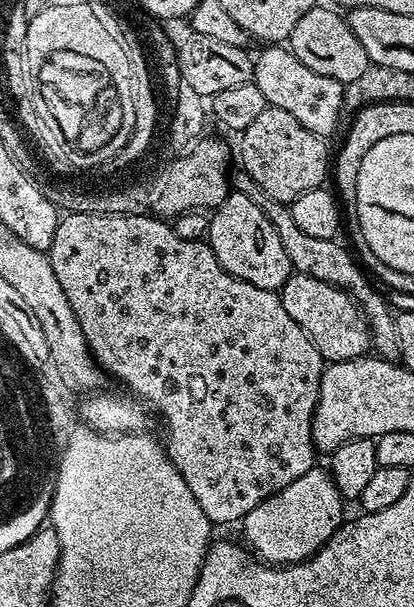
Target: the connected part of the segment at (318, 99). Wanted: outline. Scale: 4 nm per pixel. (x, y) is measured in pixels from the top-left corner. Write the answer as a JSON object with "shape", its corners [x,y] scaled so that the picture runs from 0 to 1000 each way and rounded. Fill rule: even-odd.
{"shape":[[[664,71],[638,81],[645,82],[628,94],[614,96],[611,132],[621,143],[630,143],[647,175],[698,183],[698,189],[708,189],[708,196],[717,196],[727,209],[756,216],[768,226],[797,227],[797,219],[819,199],[819,185],[829,180],[831,135],[795,130],[795,124],[766,124],[766,117],[737,110],[737,104],[720,100],[703,89],[700,79],[681,72]]]}

